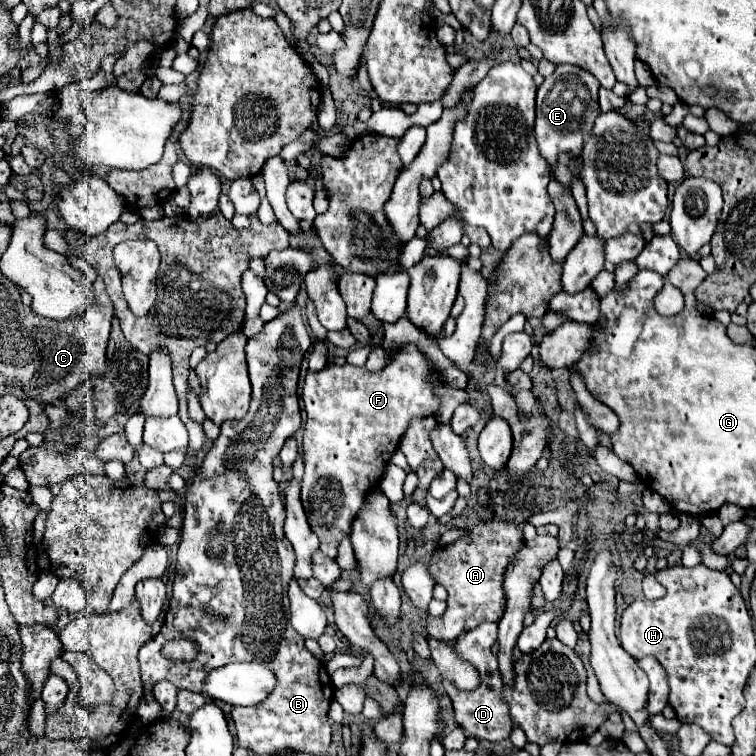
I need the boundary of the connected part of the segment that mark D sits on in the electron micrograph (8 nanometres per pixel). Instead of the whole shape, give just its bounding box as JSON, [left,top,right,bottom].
[443,622,511,742]

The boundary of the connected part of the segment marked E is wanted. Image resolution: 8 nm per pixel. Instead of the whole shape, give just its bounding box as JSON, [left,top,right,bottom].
[535,64,599,168]

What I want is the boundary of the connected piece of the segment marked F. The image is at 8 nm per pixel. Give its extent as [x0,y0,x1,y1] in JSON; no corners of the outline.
[301,344,441,556]

